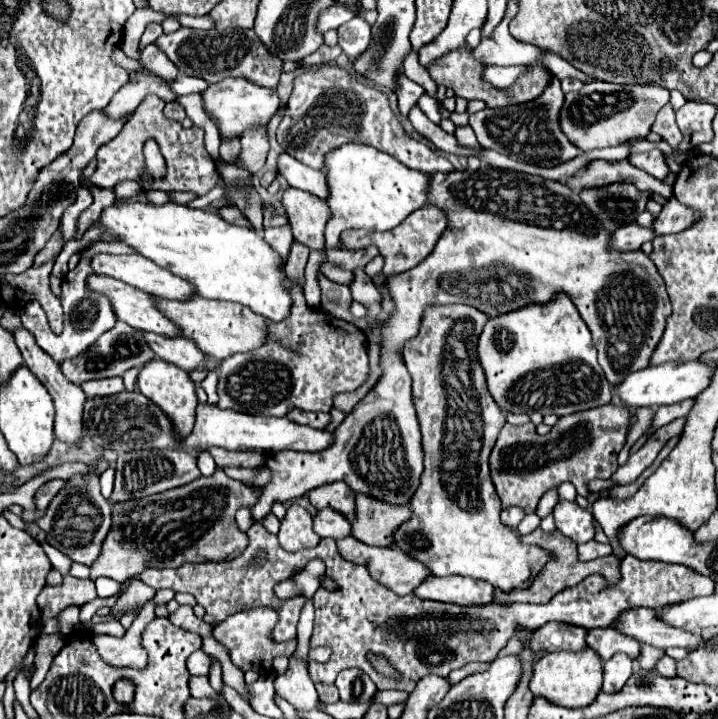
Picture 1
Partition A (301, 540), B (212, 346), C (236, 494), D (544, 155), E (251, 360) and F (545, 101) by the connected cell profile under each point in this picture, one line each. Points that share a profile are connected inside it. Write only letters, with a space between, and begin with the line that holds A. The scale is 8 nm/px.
A
B
C
D F
E

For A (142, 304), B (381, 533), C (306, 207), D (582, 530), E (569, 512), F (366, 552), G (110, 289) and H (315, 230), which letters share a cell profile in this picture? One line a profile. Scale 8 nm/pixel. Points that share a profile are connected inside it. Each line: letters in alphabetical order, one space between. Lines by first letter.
A G
B
C H
D E
F

